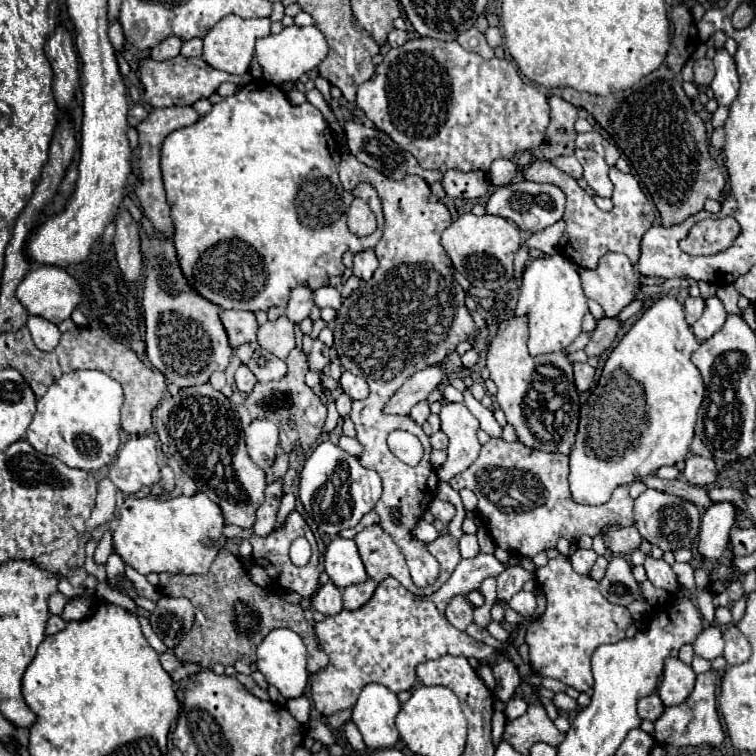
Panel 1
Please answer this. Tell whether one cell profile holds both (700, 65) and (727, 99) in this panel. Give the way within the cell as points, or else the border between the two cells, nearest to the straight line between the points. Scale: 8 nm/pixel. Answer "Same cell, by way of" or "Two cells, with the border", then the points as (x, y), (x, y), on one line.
Two cells, with the border (709, 86), (713, 82), (716, 73), (714, 61), (712, 59)

